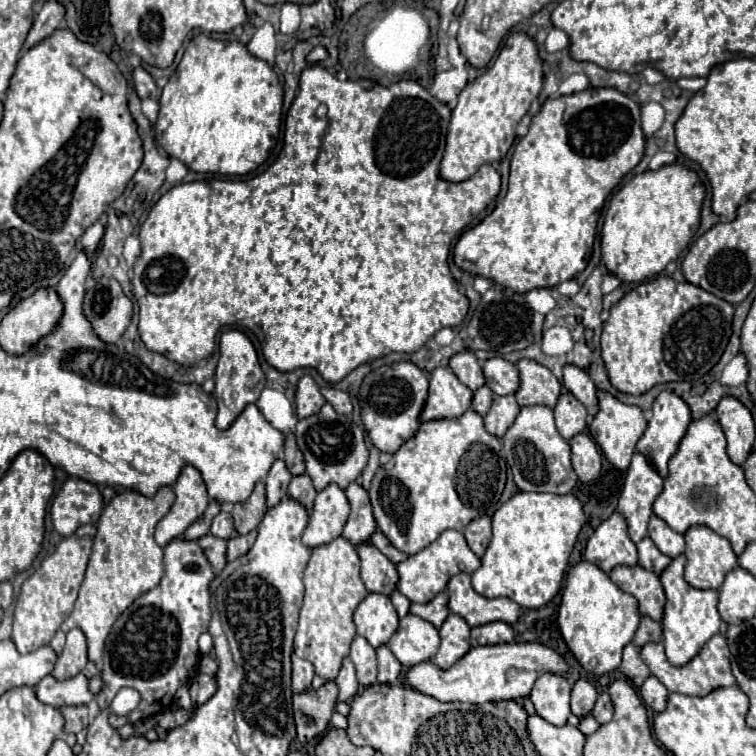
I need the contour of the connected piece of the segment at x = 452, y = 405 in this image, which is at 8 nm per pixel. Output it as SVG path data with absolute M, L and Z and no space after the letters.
M435 369L431 373L429 383L429 397L421 413L421 421L453 419L461 417L467 409L471 409L473 391L467 385L463 385L451 369Z

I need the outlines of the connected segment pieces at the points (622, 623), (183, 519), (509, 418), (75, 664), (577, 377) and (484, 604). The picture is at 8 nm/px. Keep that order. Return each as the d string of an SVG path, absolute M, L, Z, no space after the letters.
M581 561L569 571L557 621L567 647L587 671L605 675L617 669L621 665L623 647L633 639L639 619L635 597L623 593L597 565Z
M185 465L175 483L175 503L155 527L155 541L165 547L169 541L181 537L205 513L207 505L209 495L201 473L193 465Z
M515 395L495 397L493 405L485 417L485 429L495 437L503 437L507 433L507 429L513 425L519 411L521 411L521 407L517 405Z
M71 629L67 633L67 643L63 653L57 657L55 669L53 669L53 677L57 681L65 681L75 677L77 673L83 671L83 667L87 665L87 639L83 637L81 629Z
M573 365L563 367L563 387L569 389L587 407L589 415L595 415L599 411L597 387L591 381L591 377L579 367L573 367Z
M459 573L451 577L447 585L449 595L449 607L455 615L461 615L469 627L479 627L491 621L503 621L503 623L517 623L521 615L521 607L507 597L495 597L487 599L479 595L471 587L471 575Z

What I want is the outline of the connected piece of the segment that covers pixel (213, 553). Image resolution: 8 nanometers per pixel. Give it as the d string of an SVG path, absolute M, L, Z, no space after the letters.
M207 535L207 537L199 539L199 545L201 545L205 557L209 559L209 563L213 565L213 569L217 573L221 573L225 569L225 565L227 565L227 557L225 557L225 553L227 553L227 541L223 541L219 537Z

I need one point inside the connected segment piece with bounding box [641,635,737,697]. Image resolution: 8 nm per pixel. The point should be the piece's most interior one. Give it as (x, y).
(711, 669)

